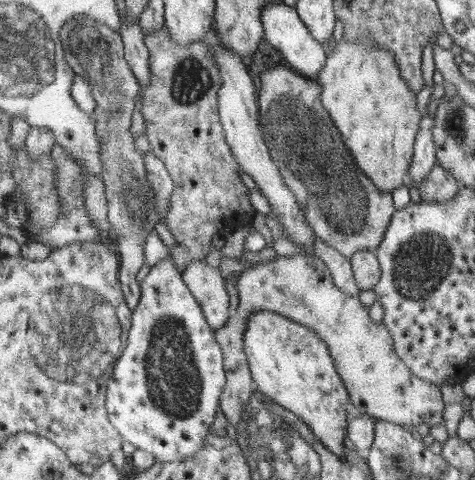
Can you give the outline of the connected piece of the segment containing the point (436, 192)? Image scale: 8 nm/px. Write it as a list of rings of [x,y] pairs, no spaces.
[[[436,164],[418,184],[422,203],[445,203],[458,194],[456,180],[445,168]]]

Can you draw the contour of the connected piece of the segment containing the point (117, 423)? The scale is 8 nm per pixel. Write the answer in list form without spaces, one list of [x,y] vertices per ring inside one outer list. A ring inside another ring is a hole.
[[[171,255],[151,268],[140,287],[141,300],[134,309],[125,353],[107,382],[105,407],[108,408],[110,422],[124,440],[137,449],[151,452],[161,463],[180,462],[202,448],[216,421],[227,384],[224,350],[217,342],[215,332],[210,329],[200,304],[186,287],[184,276],[174,266]]]

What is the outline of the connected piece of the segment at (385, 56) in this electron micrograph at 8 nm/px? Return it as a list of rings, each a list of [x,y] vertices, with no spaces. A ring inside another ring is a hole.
[[[370,37],[365,41],[337,41],[336,47],[327,53],[328,61],[316,77],[316,81],[321,83],[322,102],[341,131],[344,146],[349,148],[358,168],[381,191],[392,193],[394,188],[402,186],[402,178],[410,170],[416,149],[414,138],[421,132],[422,116],[416,106],[416,93],[402,78],[394,54],[390,54],[390,50],[383,49]]]

